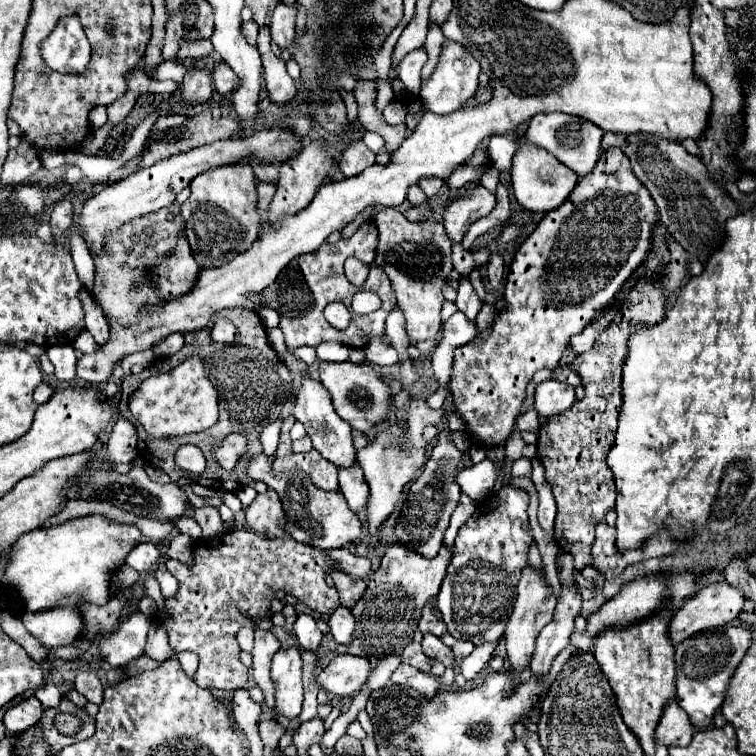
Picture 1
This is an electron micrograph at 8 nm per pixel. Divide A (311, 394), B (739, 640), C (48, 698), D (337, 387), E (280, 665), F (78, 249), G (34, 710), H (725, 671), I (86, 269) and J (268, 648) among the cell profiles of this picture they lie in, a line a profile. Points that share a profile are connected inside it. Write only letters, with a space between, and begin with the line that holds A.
A
B H
C
D
E
F I
G
J

